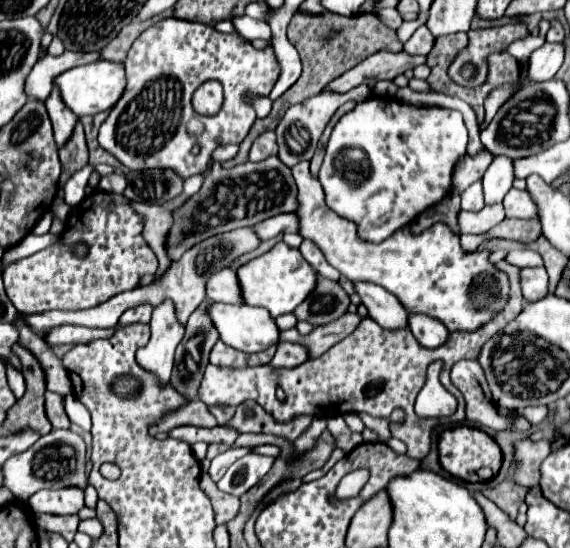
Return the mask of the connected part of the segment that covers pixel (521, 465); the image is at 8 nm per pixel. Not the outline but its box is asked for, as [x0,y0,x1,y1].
[514,439,550,489]

